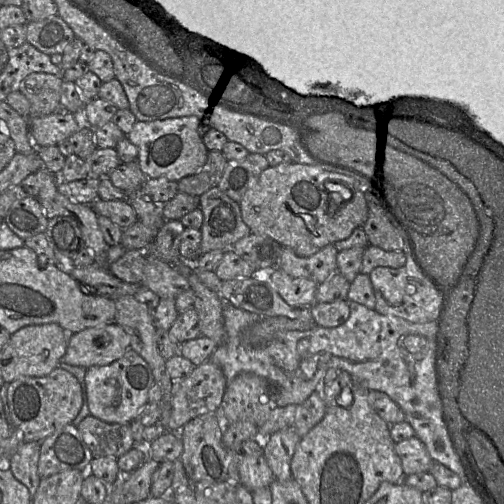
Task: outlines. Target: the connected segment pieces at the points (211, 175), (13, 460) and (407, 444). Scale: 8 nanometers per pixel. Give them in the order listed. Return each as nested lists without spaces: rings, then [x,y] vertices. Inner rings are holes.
[[[209,151],[207,161],[199,172],[177,182],[178,192],[200,197],[218,186],[226,164],[227,160],[221,151]]]
[[[23,441],[14,454],[9,457],[6,465],[15,478],[28,488],[32,499],[41,481],[38,474],[39,453],[39,442]]]
[[[415,435],[396,442],[395,452],[401,460],[405,475],[426,472],[430,469],[433,459],[430,457],[424,443]]]

